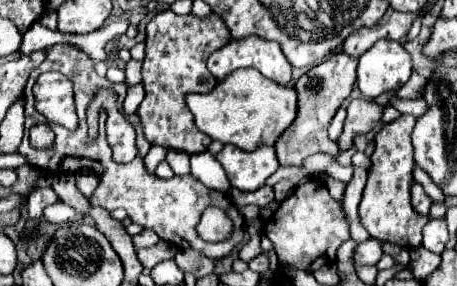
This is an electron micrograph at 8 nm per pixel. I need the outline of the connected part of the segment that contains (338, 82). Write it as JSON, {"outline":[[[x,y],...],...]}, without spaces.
{"outline":[[[337,52],[331,58],[327,58],[325,62],[313,66],[309,72],[305,72],[297,80],[297,84],[295,84],[297,118],[275,142],[277,160],[281,166],[301,166],[307,156],[317,154],[317,152],[327,152],[333,156],[337,154],[337,144],[333,144],[329,140],[327,128],[329,128],[329,122],[333,120],[337,108],[343,104],[343,100],[347,100],[351,96],[353,84],[357,80],[357,62],[359,62],[357,58],[353,58],[345,52]]]}

